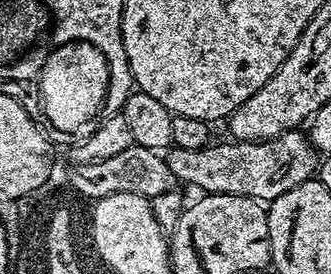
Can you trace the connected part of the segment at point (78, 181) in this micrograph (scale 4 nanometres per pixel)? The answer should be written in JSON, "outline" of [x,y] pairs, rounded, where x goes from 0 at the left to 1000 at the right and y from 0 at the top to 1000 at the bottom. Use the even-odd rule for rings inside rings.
{"outline":[[[393,526],[366,562],[341,562],[341,577],[305,577],[305,591],[227,599],[202,657],[227,701],[266,715],[275,737],[317,723],[329,708],[414,708],[459,719],[474,708],[532,697],[535,661],[523,650],[523,620],[511,620],[502,580],[483,558],[450,547],[438,533]]]}

